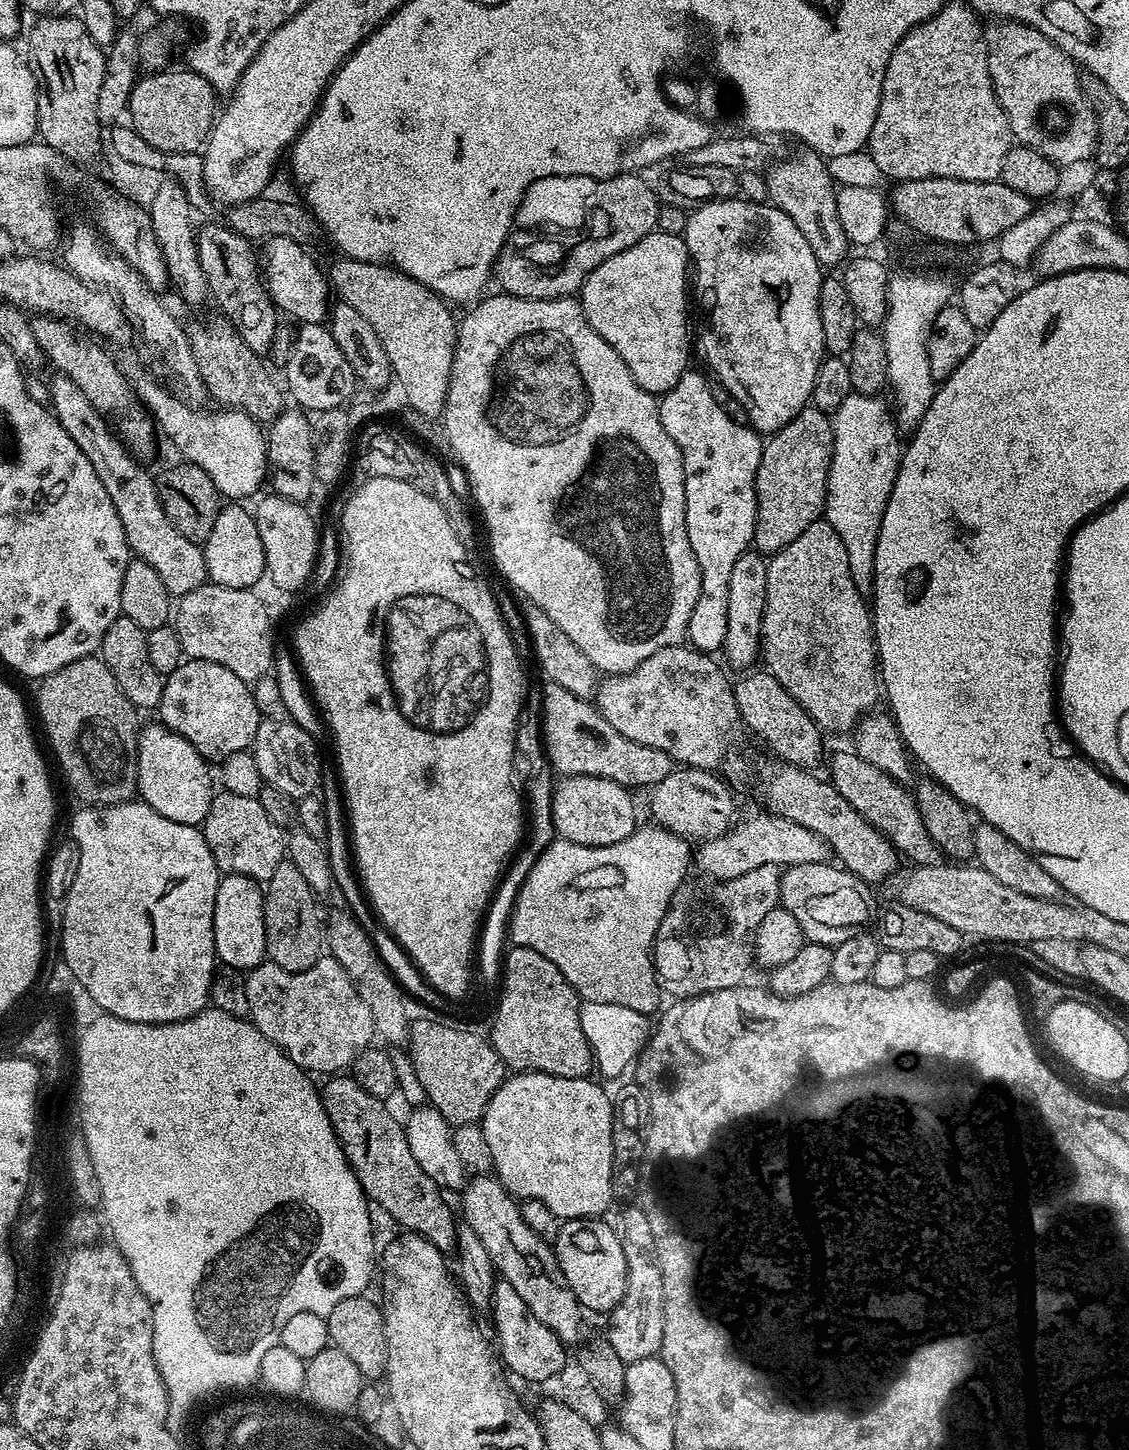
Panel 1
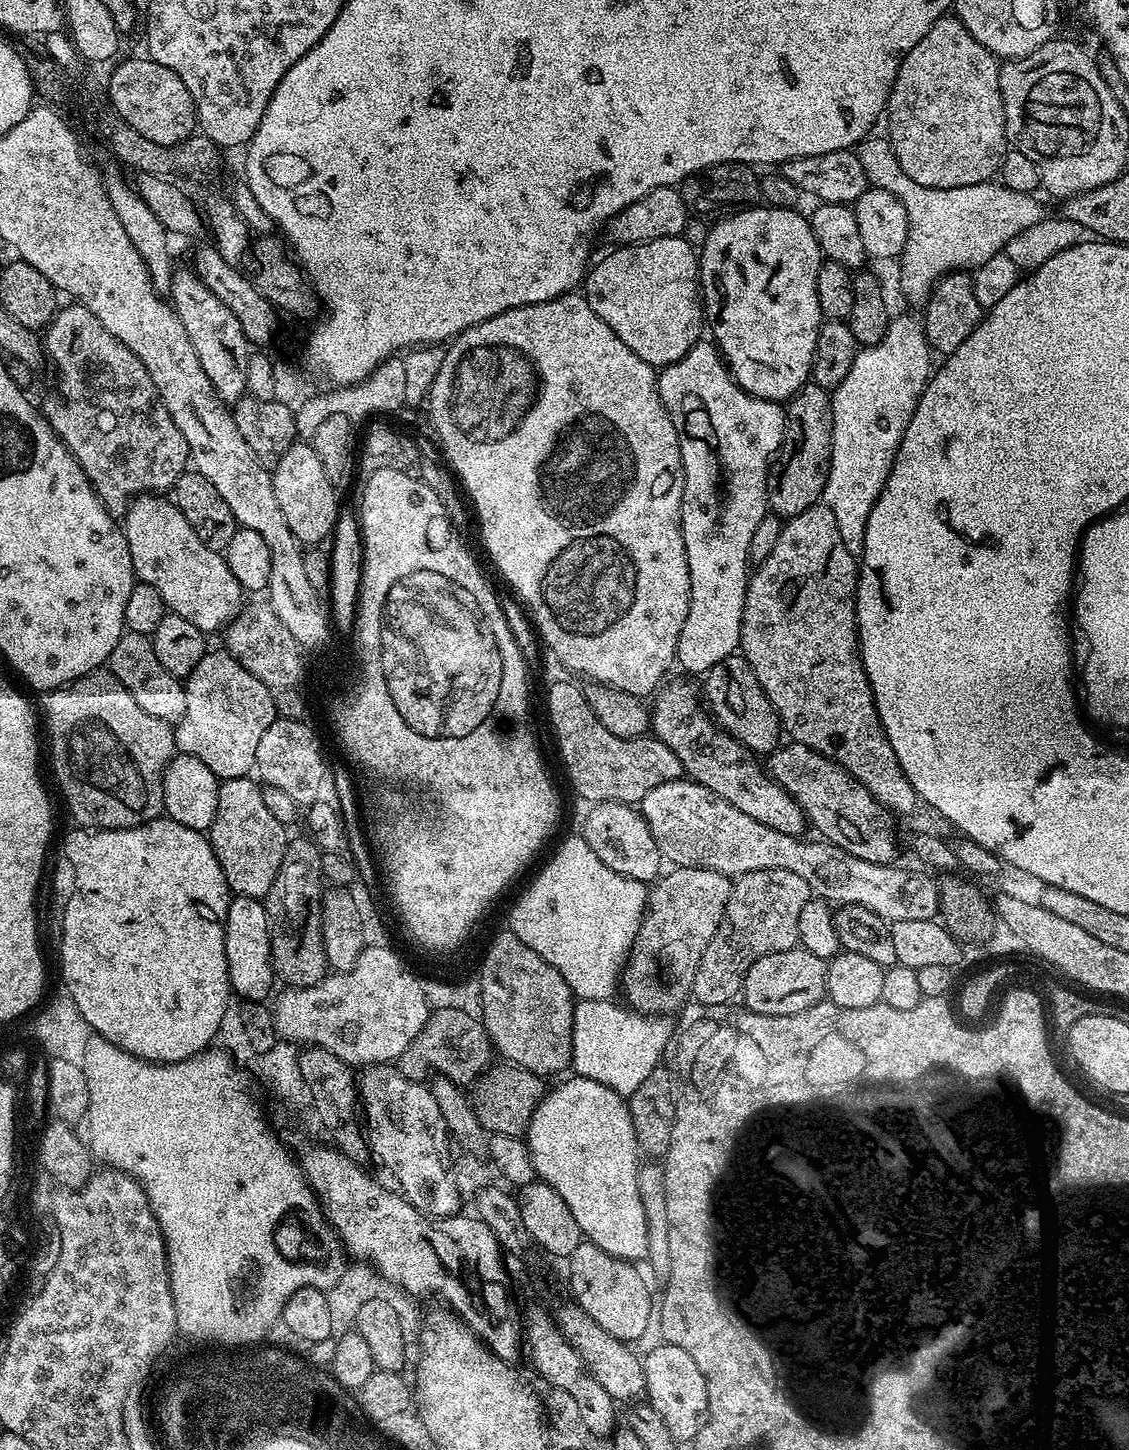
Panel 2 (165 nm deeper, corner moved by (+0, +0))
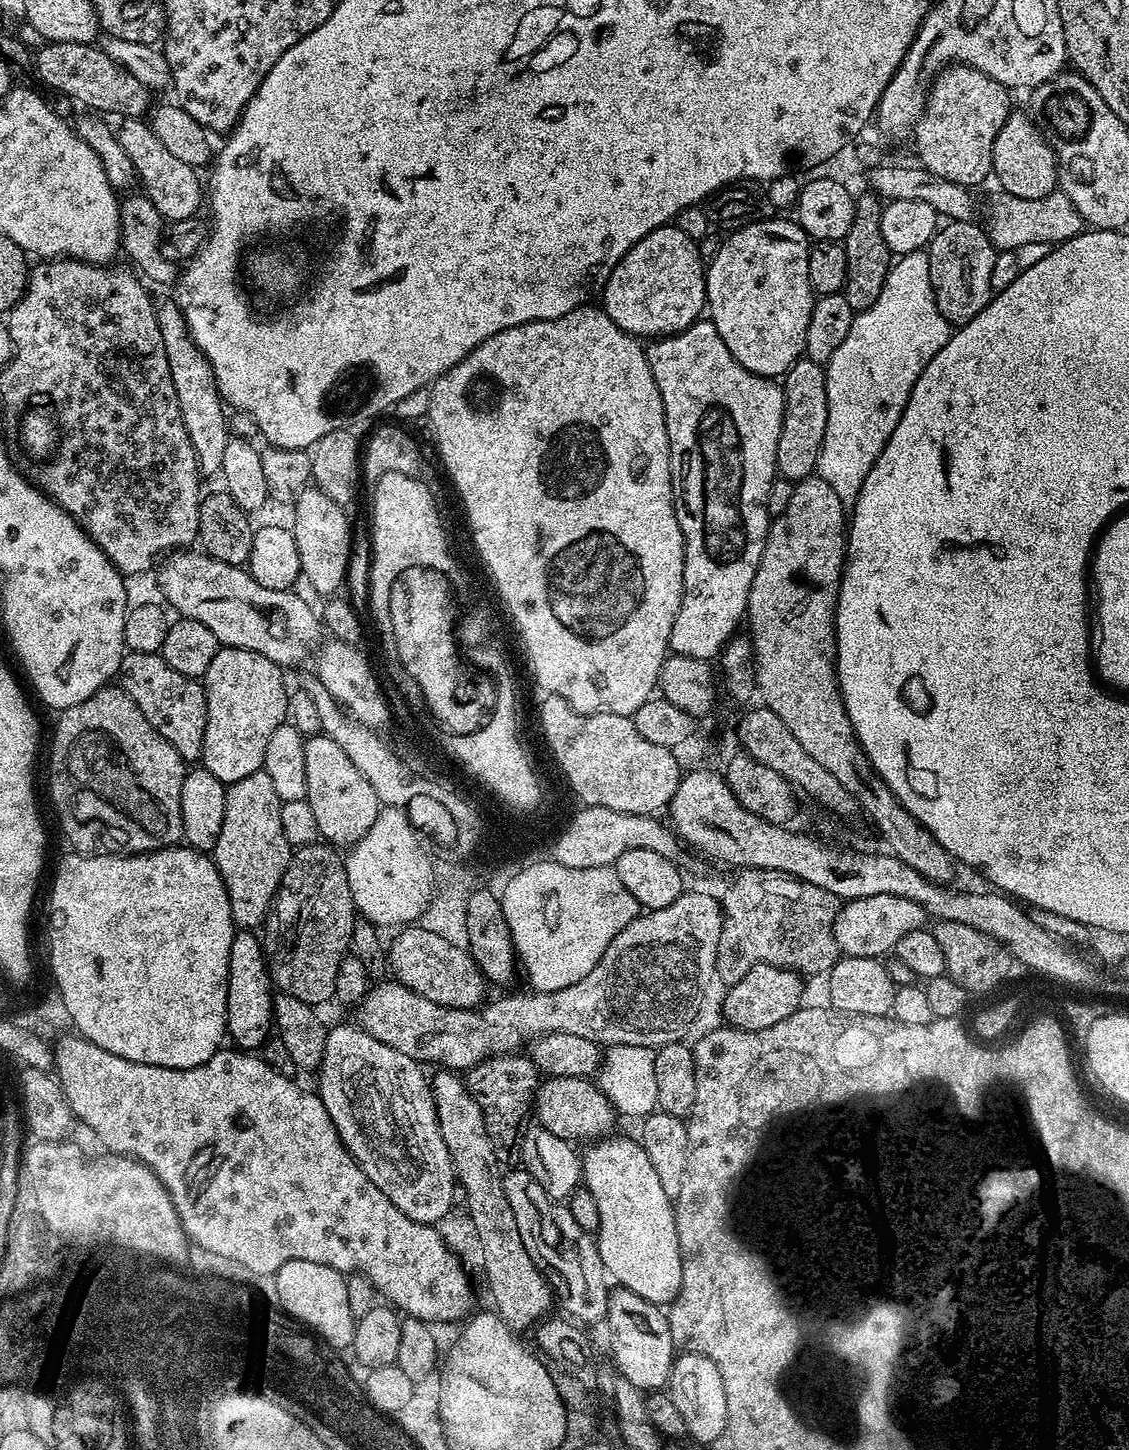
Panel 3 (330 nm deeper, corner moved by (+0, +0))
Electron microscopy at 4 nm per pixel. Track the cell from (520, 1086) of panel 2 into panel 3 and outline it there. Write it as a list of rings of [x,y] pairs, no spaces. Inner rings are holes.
[[[549,1076],[537,1087],[534,1101],[534,1120],[539,1127],[545,1128],[550,1134],[563,1140],[595,1142],[607,1137],[615,1129],[612,1127],[618,1120],[618,1113],[606,1094],[600,1092],[600,1089],[591,1079]]]

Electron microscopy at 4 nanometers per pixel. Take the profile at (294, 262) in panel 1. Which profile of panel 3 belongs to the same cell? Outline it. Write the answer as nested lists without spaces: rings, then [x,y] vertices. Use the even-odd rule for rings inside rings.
[[[124,118],[119,121],[116,128],[118,142],[126,150],[130,162],[134,162],[136,179],[143,195],[154,204],[158,214],[165,221],[189,220],[200,211],[200,200],[202,204],[202,176],[195,167],[186,165],[181,159],[174,158],[170,151],[166,150],[162,142],[155,136],[155,132],[143,119]]]

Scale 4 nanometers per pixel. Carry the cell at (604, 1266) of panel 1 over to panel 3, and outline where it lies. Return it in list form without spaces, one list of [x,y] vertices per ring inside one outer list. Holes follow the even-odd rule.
[[[617,1287],[608,1297],[607,1324],[608,1336],[612,1339],[611,1363],[615,1371],[644,1394],[663,1389],[671,1376],[674,1359],[667,1311],[659,1304],[646,1302],[629,1288]]]

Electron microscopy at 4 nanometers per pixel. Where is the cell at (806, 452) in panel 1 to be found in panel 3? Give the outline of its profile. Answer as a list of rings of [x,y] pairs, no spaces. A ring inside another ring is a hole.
[[[801,358],[790,366],[790,370],[782,377],[784,390],[784,421],[778,438],[778,450],[776,451],[776,470],[783,479],[804,480],[816,472],[816,463],[822,450],[822,442],[826,438],[826,418],[828,417],[828,399],[826,398],[825,369],[815,364],[813,360]]]

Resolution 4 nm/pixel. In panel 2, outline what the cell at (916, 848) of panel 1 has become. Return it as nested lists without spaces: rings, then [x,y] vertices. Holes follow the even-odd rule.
[[[784,742],[773,752],[767,753],[766,771],[768,775],[775,778],[778,786],[782,786],[786,790],[786,794],[790,794],[790,798],[794,798],[794,802],[798,802],[798,806],[804,812],[805,821],[811,827],[813,824],[821,832],[817,833],[827,843],[836,844],[842,850],[854,854],[854,858],[862,858],[866,862],[892,864],[895,861],[896,836],[892,833],[893,813],[875,800],[870,794],[870,790],[866,790],[866,786],[862,786],[862,782],[855,780],[845,768],[826,759],[822,754],[810,750],[810,746]]]

